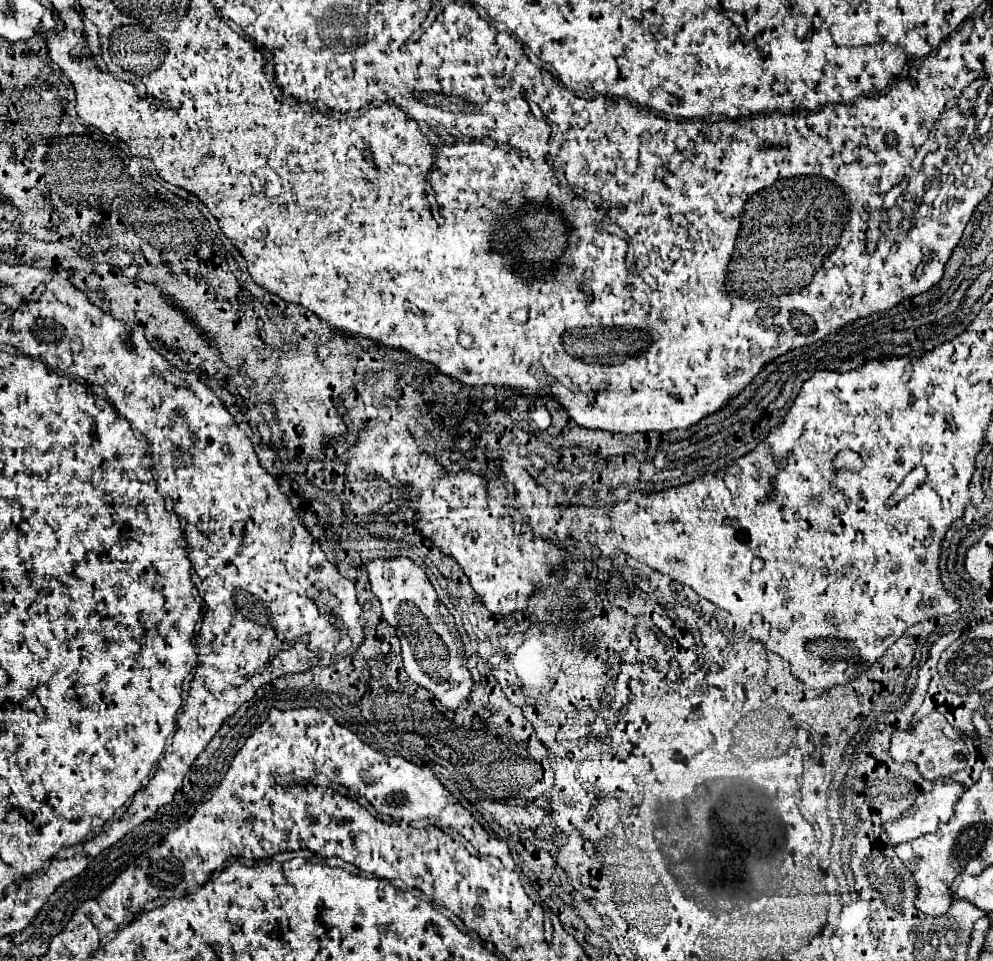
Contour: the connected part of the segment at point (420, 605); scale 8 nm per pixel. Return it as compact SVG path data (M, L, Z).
M396 557L396 559L374 559L374 563L364 565L372 583L372 593L380 599L382 603L382 615L384 621L390 623L402 645L402 661L406 667L406 673L410 675L412 681L416 681L418 685L426 687L428 691L432 691L444 707L448 709L456 709L458 705L462 705L472 689L472 677L470 671L464 667L466 659L464 659L464 643L460 639L460 633L454 627L454 619L448 613L448 609L438 601L438 595L432 587L432 583L428 581L426 573L422 567L418 567L412 559L408 557Z

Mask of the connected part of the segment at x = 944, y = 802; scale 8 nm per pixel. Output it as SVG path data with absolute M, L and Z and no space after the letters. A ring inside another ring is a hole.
M956 781L936 783L926 795L920 795L916 803L902 815L900 821L888 823L886 833L894 845L912 841L922 833L938 831L938 823L946 823L954 817L954 807L968 787Z

